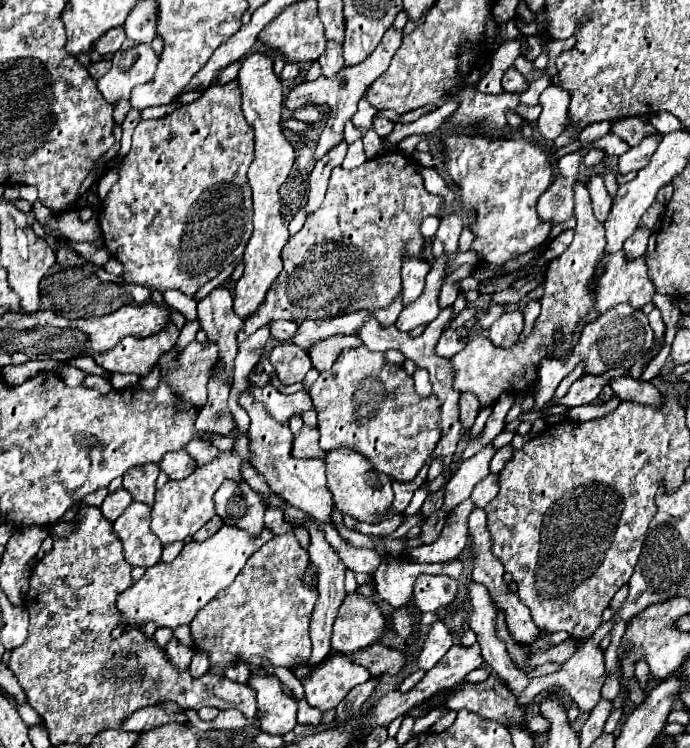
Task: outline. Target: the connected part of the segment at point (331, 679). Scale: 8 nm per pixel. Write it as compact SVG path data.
M333 654L323 666L313 668L313 674L301 682L307 702L323 712L335 708L351 688L367 682L369 678L371 674L367 668L351 662L347 656Z

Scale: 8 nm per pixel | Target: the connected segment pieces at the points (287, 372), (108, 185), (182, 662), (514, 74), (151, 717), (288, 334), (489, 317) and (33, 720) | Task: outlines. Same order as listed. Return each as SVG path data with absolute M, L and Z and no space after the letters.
M281 344L271 350L269 356L279 380L283 384L295 384L305 378L311 370L311 360L307 350L299 348L297 344Z
M114 168L108 171L105 175L101 176L97 183L97 195L100 200L104 200L105 196L111 190L112 186L119 179L118 169Z
M171 638L171 642L167 644L165 648L165 654L167 654L167 660L179 670L179 672L185 672L191 664L191 658L193 658L193 650L179 644L175 638Z
M511 66L505 76L503 76L503 90L505 92L525 92L527 90L527 80Z
M147 706L147 708L139 708L133 714L129 714L127 718L121 720L119 730L125 732L147 732L155 726L163 726L167 722L187 722L187 716L181 712L165 712L161 708L155 706Z
M277 320L277 322L271 322L271 336L277 338L279 342L291 342L295 336L295 328L297 328L297 324L293 324L293 322Z
M491 304L489 310L481 316L479 322L481 322L483 328L489 328L489 326L491 326L491 324L501 316L501 314L503 314L503 306L501 306L501 304Z
M29 704L17 706L17 710L19 710L19 716L23 718L25 724L29 724L29 726L43 726L43 718L39 718L39 714L33 708L29 708Z

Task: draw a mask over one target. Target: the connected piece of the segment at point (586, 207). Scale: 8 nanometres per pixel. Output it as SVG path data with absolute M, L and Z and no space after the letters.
M575 184L575 238L571 246L555 260L549 262L543 296L541 296L541 314L533 324L531 334L525 340L519 340L511 348L499 348L491 344L487 336L469 332L469 340L461 352L457 352L449 362L453 366L453 386L459 392L471 392L477 396L481 408L493 406L503 392L525 394L535 386L539 360L551 358L557 350L557 334L563 334L563 344L573 342L575 330L579 324L591 322L603 312L619 306L631 304L635 310L641 310L655 296L655 288L647 276L645 256L627 260L625 252L609 254L605 252L605 230L603 224L595 220L591 210L591 198L585 184Z

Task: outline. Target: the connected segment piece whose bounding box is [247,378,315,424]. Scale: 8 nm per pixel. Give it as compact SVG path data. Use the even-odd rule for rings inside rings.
M247 378L247 390L281 424L289 424L291 416L301 416L307 410L315 410L315 404L305 390L299 390L295 394L283 394L271 382L265 386L255 386L249 378Z

